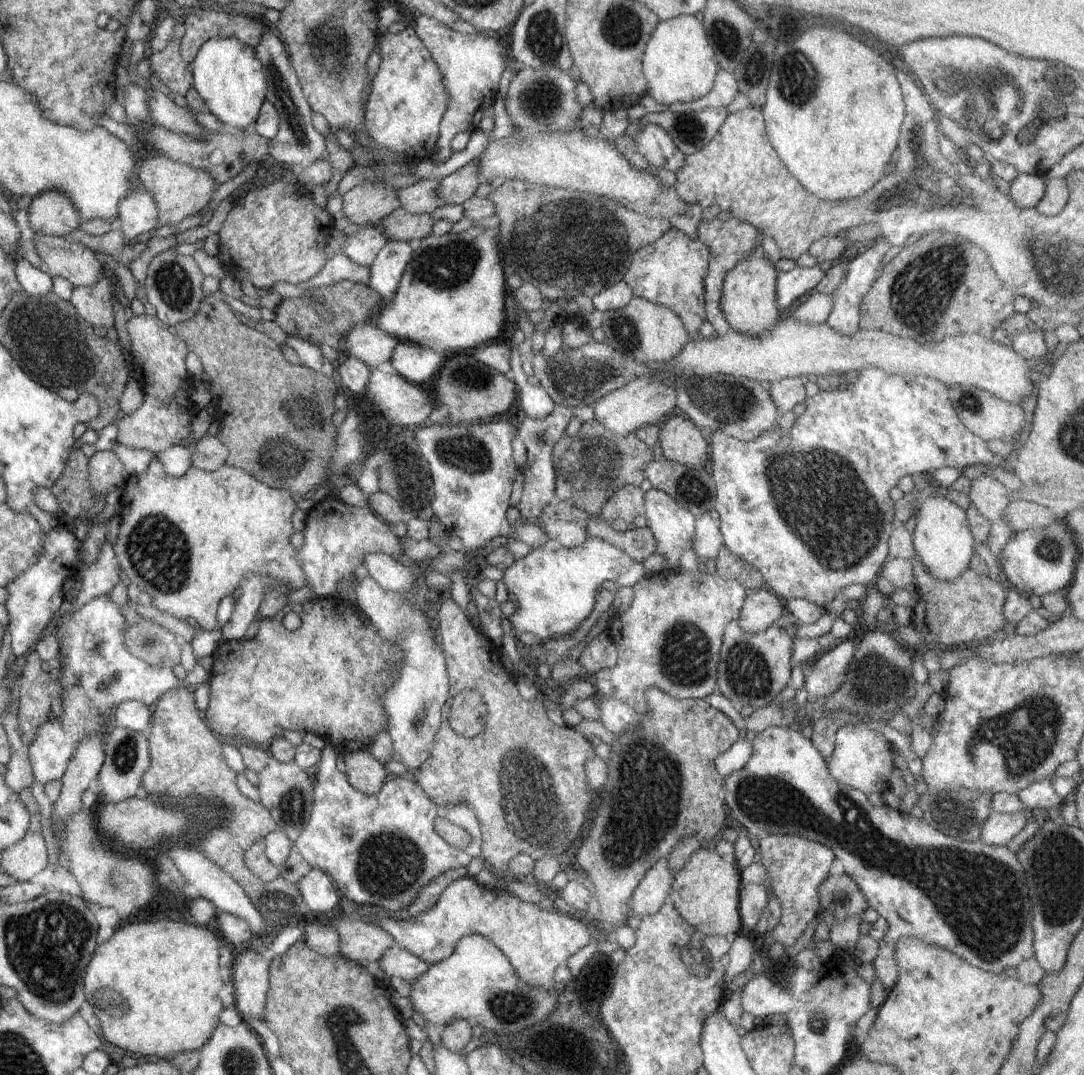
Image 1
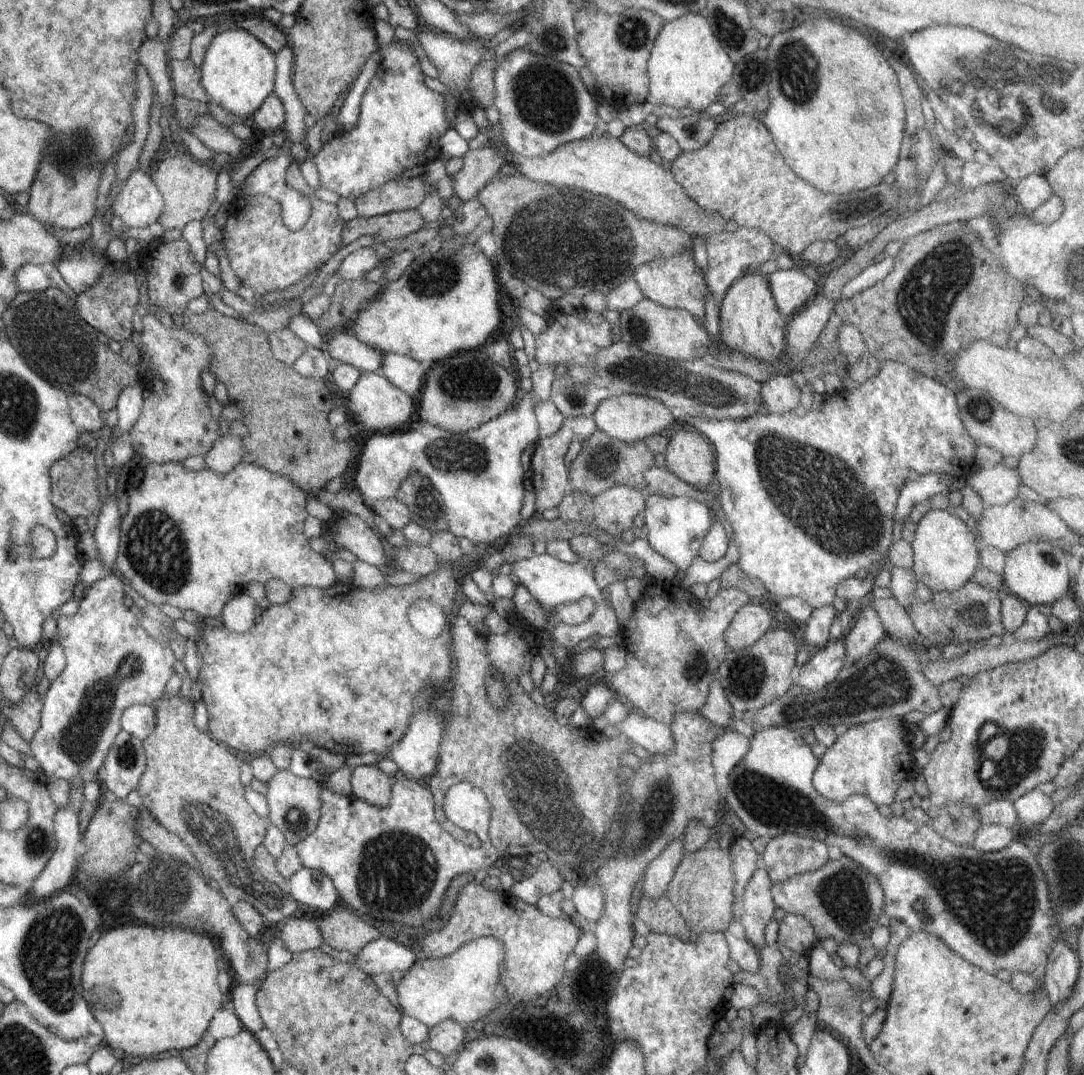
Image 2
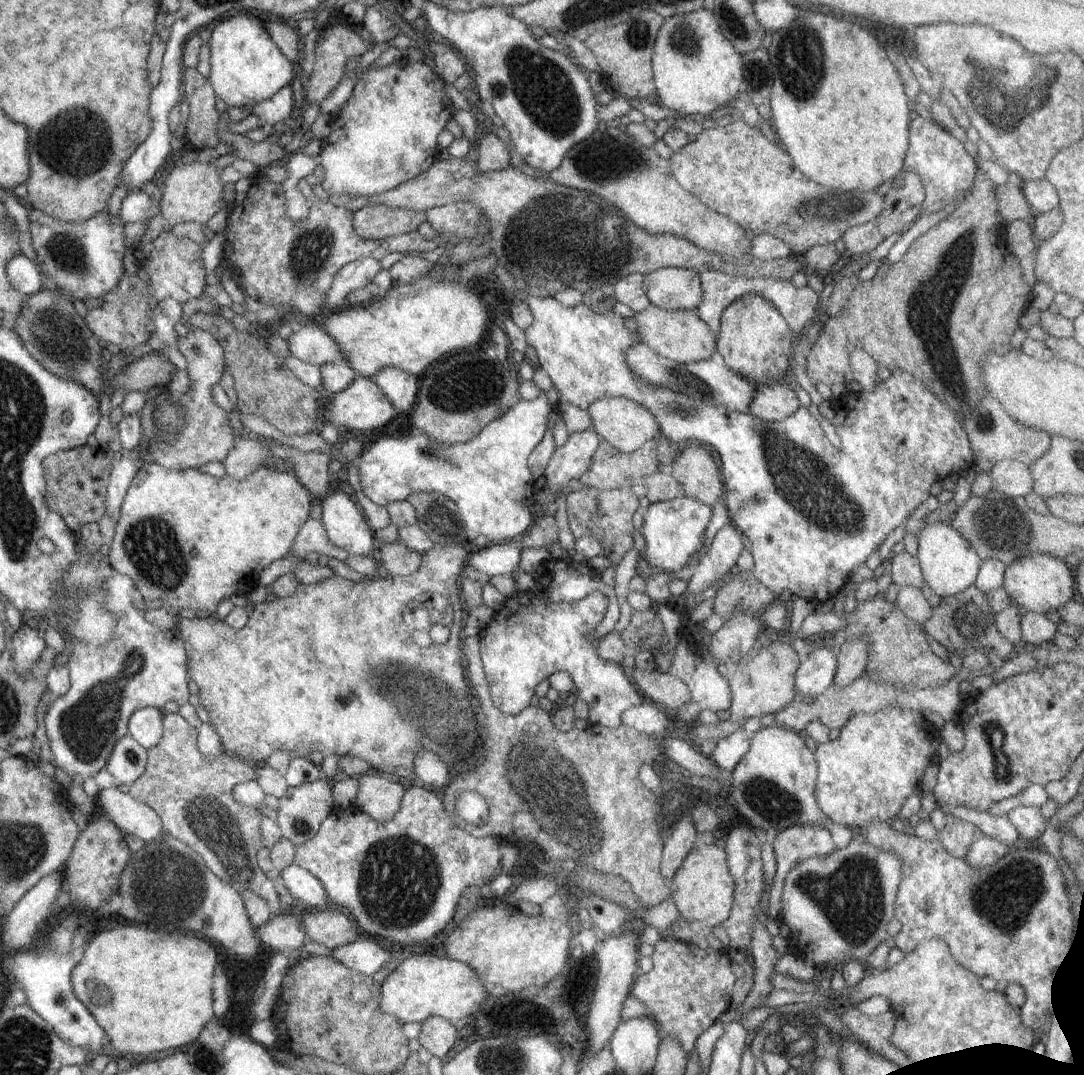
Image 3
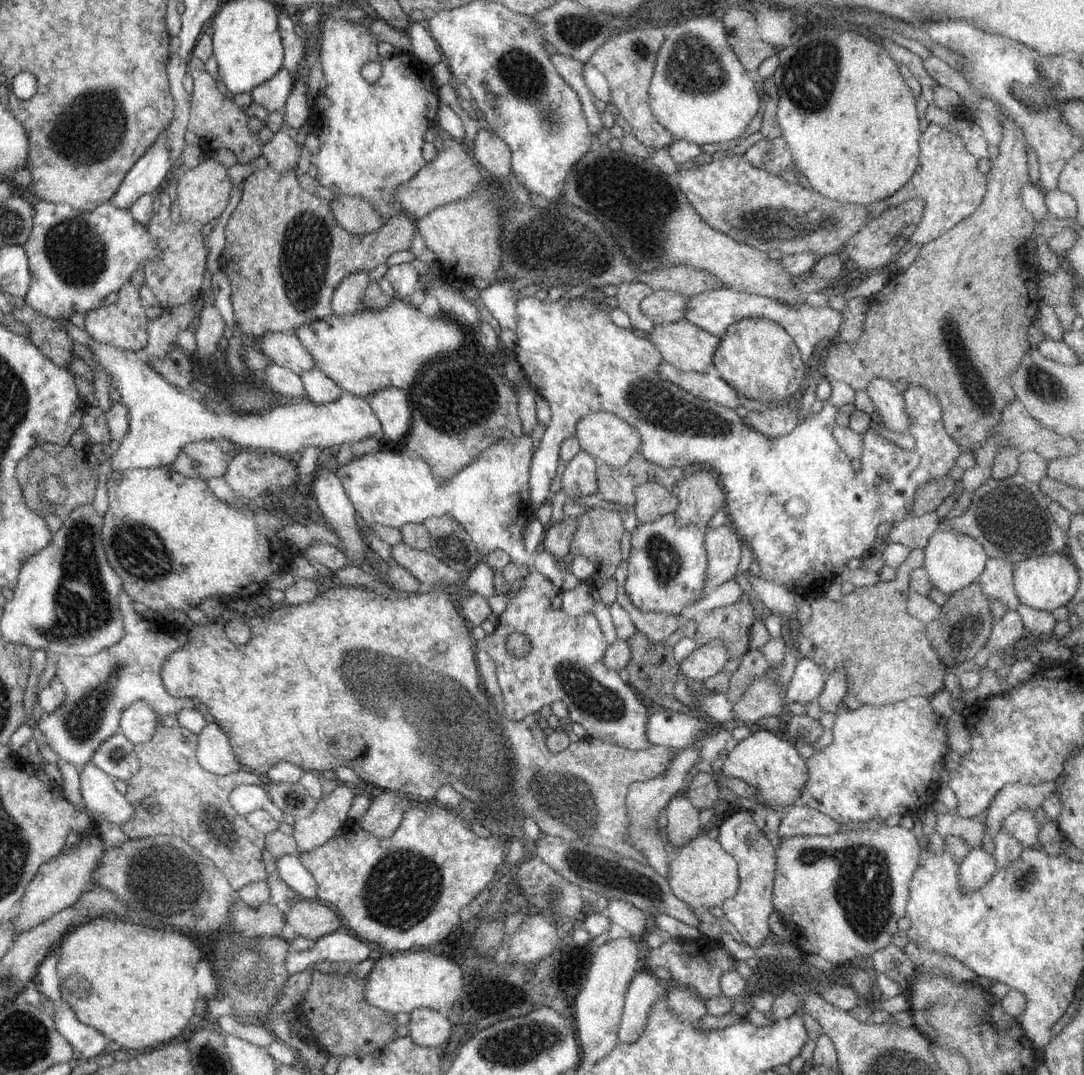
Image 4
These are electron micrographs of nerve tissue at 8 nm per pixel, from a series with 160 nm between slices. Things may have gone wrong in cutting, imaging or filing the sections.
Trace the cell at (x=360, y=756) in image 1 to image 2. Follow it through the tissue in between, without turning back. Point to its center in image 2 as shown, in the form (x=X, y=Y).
(x=369, y=784)

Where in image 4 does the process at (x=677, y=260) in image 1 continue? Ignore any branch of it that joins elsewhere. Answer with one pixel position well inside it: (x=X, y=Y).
(x=663, y=308)

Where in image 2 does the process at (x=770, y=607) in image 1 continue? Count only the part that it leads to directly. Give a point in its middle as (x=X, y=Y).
(x=750, y=623)

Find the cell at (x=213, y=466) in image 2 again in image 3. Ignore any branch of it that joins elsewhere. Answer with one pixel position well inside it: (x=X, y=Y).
(x=248, y=455)

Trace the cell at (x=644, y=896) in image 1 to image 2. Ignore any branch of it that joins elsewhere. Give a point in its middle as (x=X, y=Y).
(x=655, y=883)

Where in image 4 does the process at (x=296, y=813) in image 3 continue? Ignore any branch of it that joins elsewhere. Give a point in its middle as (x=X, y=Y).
(x=313, y=831)

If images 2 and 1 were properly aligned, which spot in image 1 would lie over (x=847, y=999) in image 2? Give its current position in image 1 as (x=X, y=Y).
(x=847, y=999)

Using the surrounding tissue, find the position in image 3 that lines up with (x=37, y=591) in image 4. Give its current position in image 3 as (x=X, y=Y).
(x=52, y=592)

